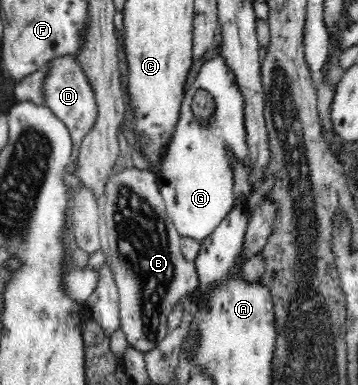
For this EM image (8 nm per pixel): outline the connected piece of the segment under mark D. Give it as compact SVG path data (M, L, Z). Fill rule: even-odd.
M57 55L50 58L45 64L41 90L44 105L50 108L51 112L61 122L65 123L71 134L73 152L71 152L70 163L67 164L66 168L70 167L78 161L80 143L89 132L89 128L94 125L96 119L96 102L91 85L73 55Z

